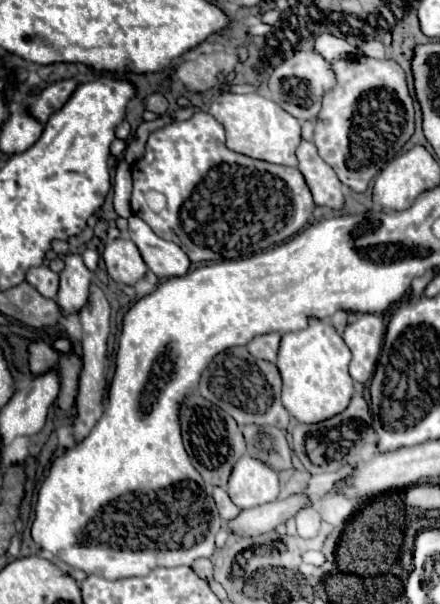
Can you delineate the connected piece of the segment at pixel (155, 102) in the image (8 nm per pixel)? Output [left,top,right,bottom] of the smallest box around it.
[145,93,167,115]

